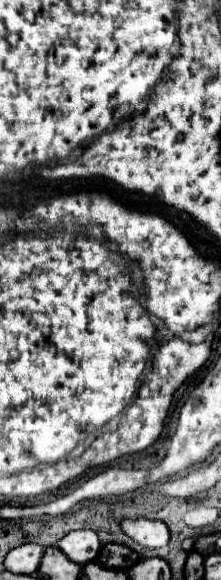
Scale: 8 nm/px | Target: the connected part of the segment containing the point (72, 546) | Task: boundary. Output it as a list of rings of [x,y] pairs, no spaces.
[[[75,530],[59,540],[59,550],[75,564],[87,564],[99,554],[99,540],[93,530]]]

